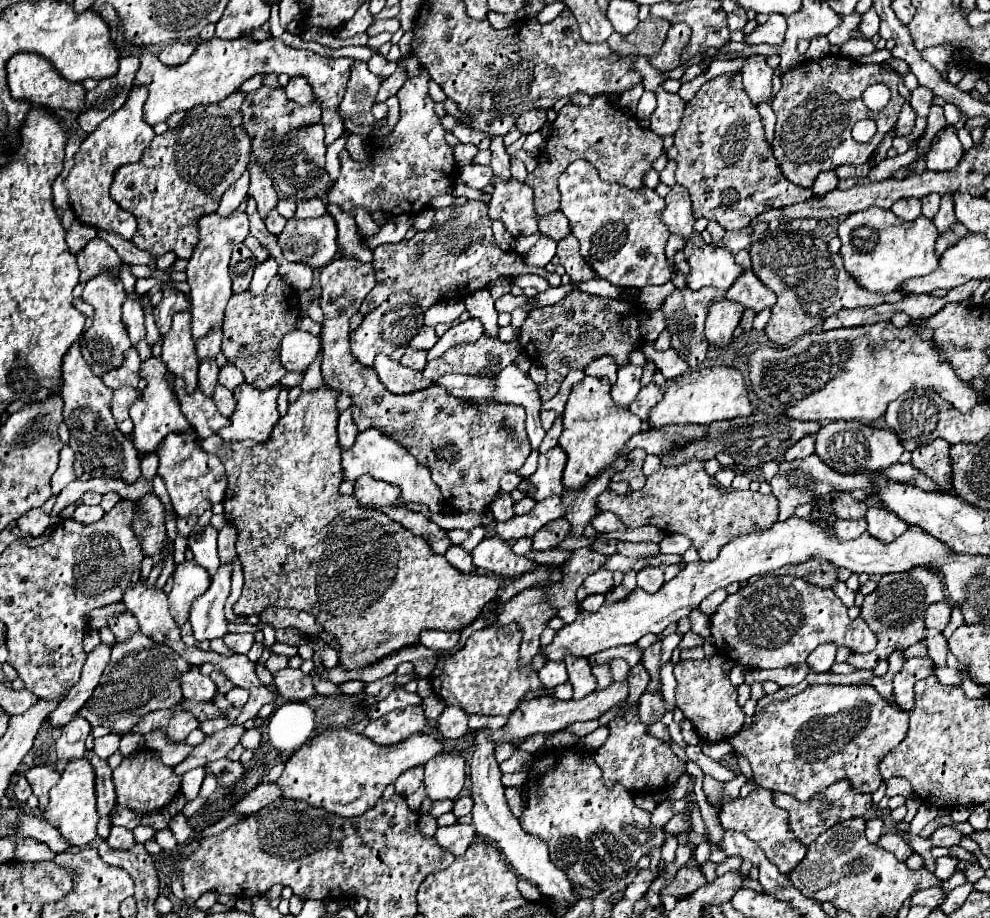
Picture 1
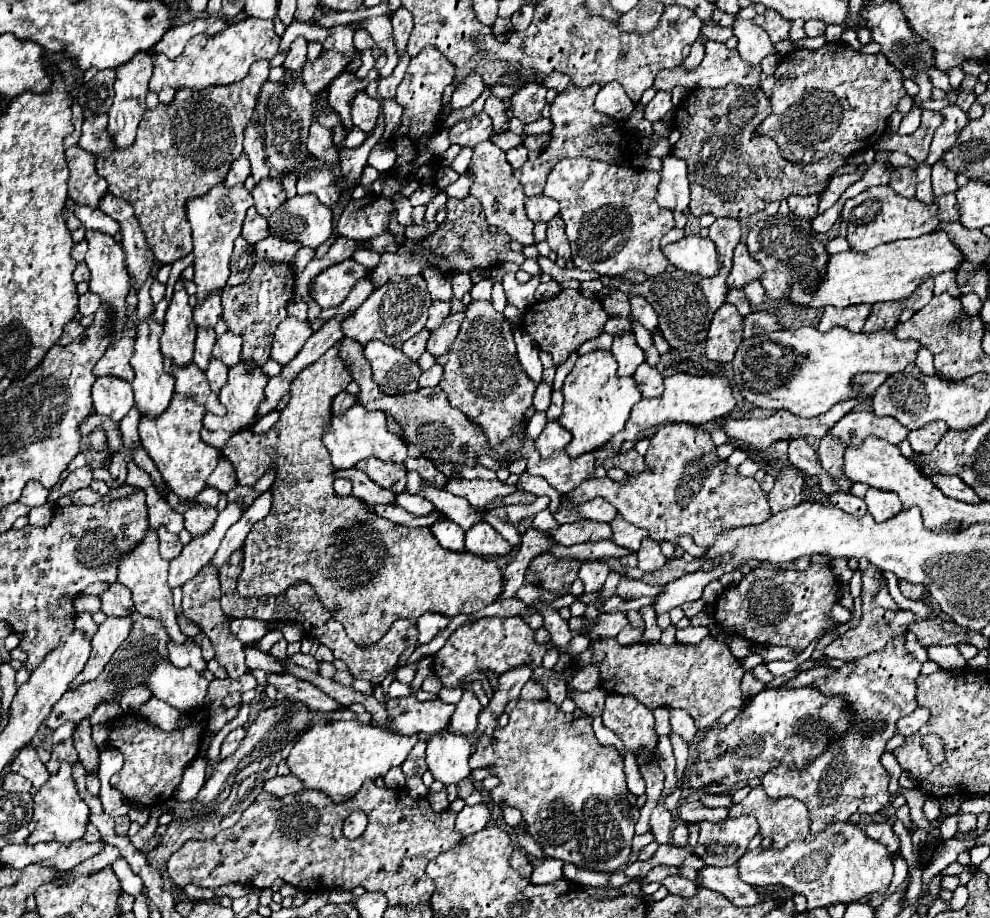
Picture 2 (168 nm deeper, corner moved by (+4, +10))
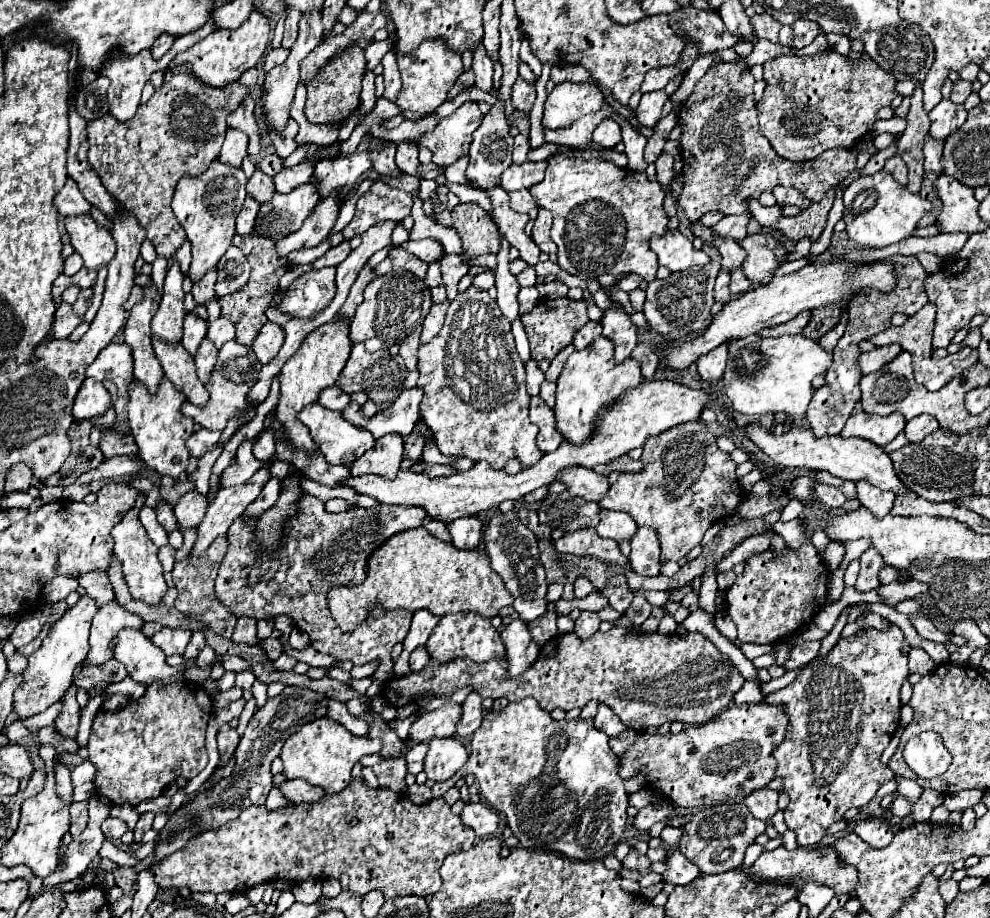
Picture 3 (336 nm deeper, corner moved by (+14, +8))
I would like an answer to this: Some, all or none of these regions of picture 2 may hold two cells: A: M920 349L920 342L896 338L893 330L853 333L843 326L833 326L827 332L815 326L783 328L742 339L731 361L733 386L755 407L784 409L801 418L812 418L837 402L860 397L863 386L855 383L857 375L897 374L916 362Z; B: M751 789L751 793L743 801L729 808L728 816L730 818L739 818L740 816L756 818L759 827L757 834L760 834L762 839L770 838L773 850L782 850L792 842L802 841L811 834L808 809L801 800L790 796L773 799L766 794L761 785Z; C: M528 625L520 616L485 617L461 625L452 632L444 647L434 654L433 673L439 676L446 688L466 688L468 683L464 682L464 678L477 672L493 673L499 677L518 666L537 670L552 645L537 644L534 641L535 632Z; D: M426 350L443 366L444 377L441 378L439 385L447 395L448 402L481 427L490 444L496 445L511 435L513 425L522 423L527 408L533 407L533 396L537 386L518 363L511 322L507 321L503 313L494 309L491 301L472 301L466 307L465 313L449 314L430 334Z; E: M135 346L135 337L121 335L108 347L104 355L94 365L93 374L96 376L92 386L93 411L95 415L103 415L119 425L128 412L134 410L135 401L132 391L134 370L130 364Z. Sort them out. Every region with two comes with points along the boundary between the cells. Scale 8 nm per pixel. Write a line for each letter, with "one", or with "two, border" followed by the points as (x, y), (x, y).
A: one
B: one
C: one
D: two, border (465, 313), (460, 323), (459, 332), (451, 343), (449, 350), (441, 353), (436, 358)
E: two, border (97, 377), (113, 375), (130, 383)

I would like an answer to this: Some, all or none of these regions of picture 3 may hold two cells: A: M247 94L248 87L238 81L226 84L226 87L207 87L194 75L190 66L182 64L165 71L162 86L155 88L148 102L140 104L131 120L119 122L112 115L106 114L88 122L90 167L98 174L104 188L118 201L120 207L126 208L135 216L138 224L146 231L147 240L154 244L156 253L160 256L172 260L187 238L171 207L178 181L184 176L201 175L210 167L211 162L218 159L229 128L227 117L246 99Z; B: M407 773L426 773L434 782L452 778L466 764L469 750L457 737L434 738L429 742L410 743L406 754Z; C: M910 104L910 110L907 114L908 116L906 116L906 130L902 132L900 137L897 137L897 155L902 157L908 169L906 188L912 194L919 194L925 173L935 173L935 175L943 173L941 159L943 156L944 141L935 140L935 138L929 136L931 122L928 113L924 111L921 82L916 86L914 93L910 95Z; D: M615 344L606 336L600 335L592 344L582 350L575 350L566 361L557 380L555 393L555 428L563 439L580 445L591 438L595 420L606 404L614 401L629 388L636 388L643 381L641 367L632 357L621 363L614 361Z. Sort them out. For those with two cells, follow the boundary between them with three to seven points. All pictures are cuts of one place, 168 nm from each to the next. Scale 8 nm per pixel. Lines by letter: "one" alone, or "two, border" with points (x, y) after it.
A: one
B: two, border (428, 742), (427, 752), (423, 759), (423, 769)
C: two, border (928, 135), (923, 139), (922, 144), (922, 155), (924, 157), (922, 166), (925, 172)
D: one

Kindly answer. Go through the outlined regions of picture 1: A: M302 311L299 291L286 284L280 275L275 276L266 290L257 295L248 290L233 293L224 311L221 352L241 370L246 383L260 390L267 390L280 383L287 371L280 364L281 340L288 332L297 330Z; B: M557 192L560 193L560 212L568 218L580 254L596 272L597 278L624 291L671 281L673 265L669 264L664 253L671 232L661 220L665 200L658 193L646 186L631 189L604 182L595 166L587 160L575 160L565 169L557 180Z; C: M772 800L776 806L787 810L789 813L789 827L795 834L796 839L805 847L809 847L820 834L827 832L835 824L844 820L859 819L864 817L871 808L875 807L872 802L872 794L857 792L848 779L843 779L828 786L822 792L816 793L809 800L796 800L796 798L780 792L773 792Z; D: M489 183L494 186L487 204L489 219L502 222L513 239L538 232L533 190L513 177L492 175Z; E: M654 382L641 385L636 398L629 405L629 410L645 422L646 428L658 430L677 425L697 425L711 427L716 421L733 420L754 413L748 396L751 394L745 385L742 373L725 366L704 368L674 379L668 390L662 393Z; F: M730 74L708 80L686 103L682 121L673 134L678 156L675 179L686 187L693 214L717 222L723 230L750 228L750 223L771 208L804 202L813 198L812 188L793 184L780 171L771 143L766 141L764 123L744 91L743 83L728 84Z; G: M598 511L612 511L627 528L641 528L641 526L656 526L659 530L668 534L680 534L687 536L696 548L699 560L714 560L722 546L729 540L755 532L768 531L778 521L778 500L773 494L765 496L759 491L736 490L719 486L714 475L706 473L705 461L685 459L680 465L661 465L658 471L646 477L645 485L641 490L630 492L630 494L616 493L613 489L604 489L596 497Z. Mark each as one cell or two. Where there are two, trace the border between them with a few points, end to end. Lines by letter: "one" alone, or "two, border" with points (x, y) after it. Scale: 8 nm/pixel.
A: one
B: one
C: one
D: one
E: two, border (663, 393), (661, 399), (648, 410), (645, 422)
F: one
G: one

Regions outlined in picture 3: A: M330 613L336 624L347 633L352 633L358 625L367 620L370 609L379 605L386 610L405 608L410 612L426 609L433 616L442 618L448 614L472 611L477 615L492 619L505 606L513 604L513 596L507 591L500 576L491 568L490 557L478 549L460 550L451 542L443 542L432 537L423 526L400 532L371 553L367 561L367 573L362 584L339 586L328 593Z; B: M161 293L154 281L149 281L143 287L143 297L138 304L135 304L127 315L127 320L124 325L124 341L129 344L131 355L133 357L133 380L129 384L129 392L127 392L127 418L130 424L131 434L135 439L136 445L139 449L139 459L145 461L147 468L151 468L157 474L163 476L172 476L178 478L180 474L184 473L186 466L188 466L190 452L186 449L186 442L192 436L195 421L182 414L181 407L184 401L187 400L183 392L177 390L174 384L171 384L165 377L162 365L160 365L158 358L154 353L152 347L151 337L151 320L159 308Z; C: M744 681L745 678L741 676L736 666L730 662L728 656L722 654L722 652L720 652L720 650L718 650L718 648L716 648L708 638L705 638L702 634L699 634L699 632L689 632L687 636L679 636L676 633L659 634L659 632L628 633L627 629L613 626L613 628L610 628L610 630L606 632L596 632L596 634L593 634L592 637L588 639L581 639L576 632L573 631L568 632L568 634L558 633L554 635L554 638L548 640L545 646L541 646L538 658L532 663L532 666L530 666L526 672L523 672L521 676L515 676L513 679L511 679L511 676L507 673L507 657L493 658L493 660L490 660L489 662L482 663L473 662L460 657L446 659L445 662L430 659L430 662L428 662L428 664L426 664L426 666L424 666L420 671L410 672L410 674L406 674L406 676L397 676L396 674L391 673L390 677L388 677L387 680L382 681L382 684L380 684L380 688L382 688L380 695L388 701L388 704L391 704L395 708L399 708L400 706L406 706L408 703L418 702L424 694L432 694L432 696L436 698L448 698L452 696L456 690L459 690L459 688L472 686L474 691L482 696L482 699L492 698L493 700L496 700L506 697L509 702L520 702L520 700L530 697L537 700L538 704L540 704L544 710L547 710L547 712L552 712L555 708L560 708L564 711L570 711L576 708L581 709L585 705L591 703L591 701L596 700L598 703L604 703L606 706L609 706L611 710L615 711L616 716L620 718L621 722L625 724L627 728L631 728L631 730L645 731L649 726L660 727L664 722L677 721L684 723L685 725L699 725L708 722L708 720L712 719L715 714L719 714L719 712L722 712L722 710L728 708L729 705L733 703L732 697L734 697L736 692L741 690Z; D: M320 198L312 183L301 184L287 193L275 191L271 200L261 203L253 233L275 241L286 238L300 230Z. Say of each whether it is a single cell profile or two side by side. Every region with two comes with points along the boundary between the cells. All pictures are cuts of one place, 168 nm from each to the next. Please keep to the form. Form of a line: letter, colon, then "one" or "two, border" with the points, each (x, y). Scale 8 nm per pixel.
A: one
B: two, border (164, 377), (157, 384), (154, 392), (150, 392), (140, 382), (133, 379)
C: one
D: one

